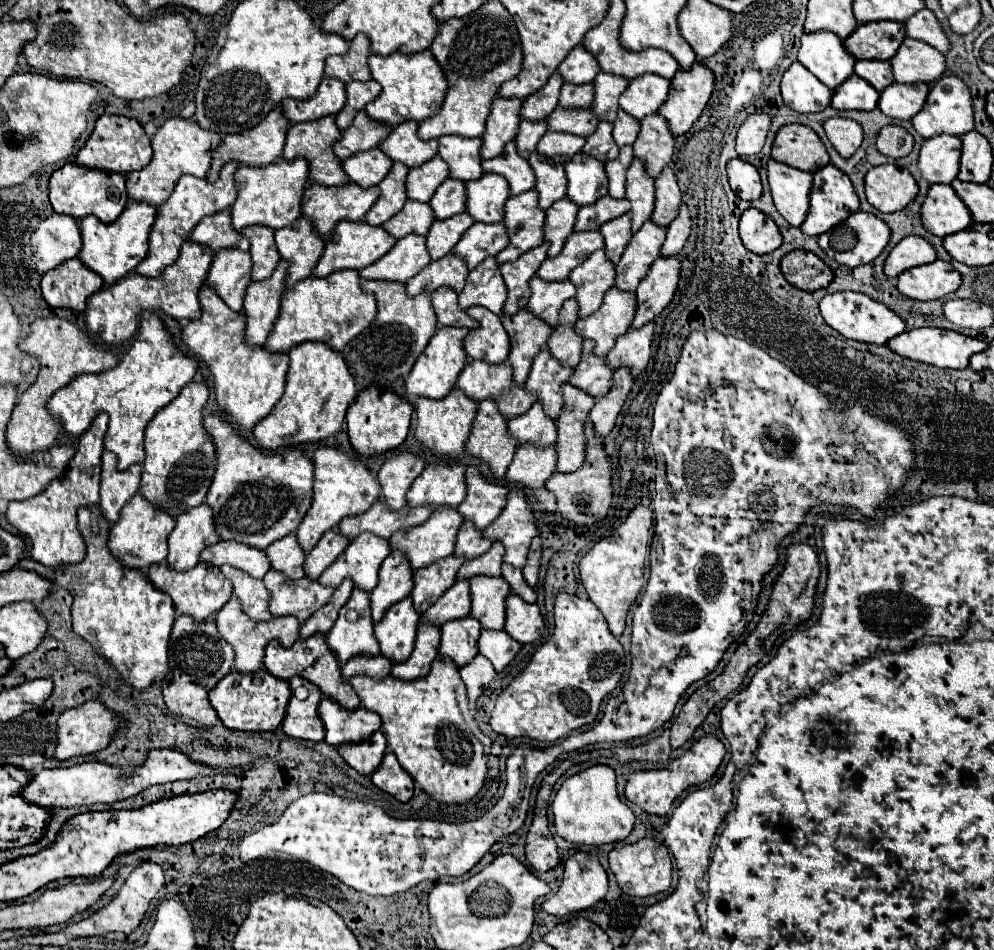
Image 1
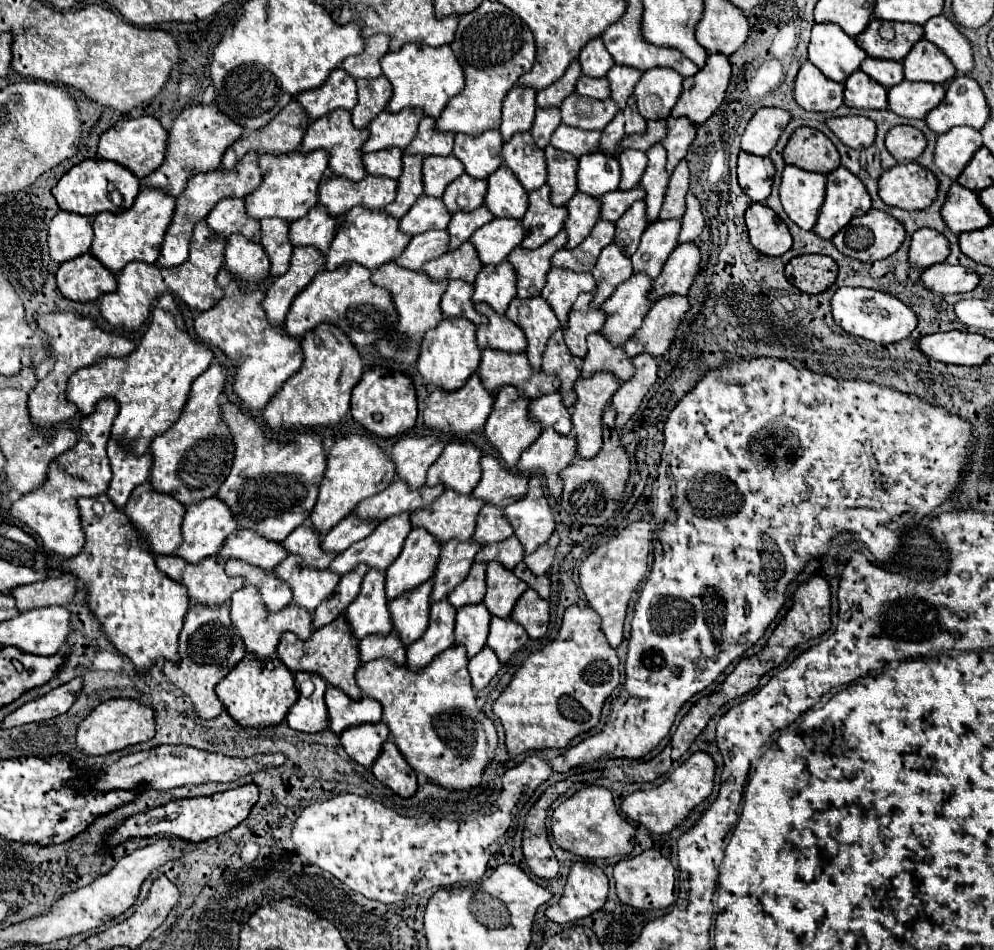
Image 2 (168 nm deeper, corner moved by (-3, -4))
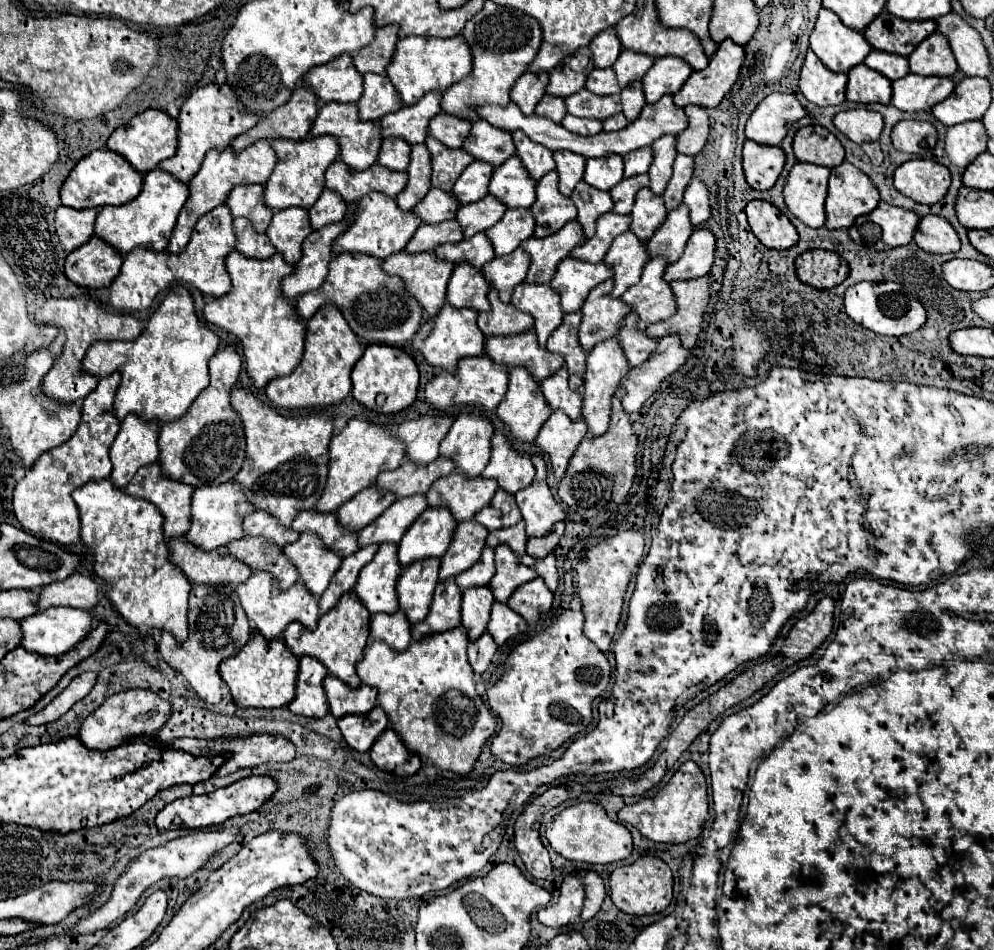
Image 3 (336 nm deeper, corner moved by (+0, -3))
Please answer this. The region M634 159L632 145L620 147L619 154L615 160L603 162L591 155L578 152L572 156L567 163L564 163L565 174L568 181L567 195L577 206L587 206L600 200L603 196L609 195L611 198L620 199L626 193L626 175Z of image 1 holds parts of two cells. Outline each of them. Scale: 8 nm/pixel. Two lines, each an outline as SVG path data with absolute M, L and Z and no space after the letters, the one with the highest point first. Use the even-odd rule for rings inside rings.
M632 145L620 147L619 154L615 160L605 162L605 170L608 177L608 195L611 198L620 199L626 193L626 175L634 159Z
M578 152L564 163L568 181L567 195L577 206L587 206L608 195L605 162Z

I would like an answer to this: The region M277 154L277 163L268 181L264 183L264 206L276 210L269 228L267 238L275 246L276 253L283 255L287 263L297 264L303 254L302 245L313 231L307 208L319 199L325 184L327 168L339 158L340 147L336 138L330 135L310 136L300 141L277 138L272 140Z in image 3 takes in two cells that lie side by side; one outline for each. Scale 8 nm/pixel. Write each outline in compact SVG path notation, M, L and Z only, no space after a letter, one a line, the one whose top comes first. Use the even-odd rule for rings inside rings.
M330 135L310 136L300 141L277 138L272 140L272 146L277 154L277 163L268 181L264 183L264 206L276 211L313 206L326 186L327 168L339 158L340 147L337 146L336 138Z
M290 207L288 210L276 211L266 235L277 254L283 255L287 263L297 264L303 254L304 239L312 231L308 210L304 207Z

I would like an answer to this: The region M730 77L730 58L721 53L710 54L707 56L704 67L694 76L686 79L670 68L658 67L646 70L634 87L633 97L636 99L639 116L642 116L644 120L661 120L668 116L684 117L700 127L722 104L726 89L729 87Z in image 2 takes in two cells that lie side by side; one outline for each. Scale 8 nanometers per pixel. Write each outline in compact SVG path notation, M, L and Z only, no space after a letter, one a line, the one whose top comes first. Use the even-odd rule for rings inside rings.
M721 53L707 56L699 72L683 79L683 90L672 107L672 118L687 118L697 127L714 115L725 99L731 77L730 58Z
M659 67L646 70L633 90L639 116L647 121L668 118L682 90L683 76L675 70Z

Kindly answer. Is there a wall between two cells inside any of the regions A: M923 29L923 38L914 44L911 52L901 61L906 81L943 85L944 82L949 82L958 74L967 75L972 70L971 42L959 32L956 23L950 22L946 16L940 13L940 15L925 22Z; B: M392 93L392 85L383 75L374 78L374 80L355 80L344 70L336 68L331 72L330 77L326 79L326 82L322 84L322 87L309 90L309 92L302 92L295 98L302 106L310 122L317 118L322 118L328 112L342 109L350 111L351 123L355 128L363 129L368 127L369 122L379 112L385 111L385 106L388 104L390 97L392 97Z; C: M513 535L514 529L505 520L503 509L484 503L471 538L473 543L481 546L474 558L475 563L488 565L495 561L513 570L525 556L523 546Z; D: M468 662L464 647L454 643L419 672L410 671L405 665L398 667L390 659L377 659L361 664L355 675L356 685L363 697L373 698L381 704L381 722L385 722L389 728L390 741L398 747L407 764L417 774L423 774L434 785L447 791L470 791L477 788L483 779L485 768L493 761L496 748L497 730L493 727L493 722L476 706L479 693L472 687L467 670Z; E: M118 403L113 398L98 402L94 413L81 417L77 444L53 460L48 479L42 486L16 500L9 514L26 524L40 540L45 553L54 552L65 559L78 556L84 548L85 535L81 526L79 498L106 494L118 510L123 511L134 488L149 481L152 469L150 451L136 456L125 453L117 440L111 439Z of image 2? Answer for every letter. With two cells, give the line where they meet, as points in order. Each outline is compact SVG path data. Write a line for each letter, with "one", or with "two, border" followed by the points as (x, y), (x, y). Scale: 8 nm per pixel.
A: two, border (923, 38), (931, 41), (949, 59), (958, 73)
B: two, border (356, 80), (356, 102), (350, 111)
C: two, border (512, 535), (501, 541), (489, 543), (481, 547)
D: one
E: two, border (110, 438), (106, 444), (106, 454), (111, 477), (105, 493)

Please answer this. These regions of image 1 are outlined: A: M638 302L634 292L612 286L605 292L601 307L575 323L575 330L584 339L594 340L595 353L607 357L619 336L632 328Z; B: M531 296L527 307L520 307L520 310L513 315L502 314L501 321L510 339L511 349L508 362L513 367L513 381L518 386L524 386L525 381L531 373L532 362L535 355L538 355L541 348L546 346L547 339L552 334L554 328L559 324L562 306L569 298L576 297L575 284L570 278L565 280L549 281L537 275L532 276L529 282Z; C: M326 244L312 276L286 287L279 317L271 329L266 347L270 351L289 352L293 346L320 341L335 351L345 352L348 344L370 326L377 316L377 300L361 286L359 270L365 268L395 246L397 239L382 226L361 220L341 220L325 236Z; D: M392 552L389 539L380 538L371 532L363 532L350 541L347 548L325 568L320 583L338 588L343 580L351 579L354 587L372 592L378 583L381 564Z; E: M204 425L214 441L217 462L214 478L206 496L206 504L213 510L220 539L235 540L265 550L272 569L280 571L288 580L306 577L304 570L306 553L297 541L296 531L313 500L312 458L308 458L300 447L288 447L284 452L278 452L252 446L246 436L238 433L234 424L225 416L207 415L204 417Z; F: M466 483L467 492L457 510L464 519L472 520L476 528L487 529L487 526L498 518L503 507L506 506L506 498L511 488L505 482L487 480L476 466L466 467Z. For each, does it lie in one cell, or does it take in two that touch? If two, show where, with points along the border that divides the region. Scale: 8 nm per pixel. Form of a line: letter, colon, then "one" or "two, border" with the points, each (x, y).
A: one
B: two, border (526, 307), (540, 317), (553, 328)
C: two, border (357, 271), (352, 268), (346, 268), (335, 270), (323, 277), (312, 276)
D: one
E: two, border (295, 533), (287, 533), (275, 539), (264, 549)
F: one

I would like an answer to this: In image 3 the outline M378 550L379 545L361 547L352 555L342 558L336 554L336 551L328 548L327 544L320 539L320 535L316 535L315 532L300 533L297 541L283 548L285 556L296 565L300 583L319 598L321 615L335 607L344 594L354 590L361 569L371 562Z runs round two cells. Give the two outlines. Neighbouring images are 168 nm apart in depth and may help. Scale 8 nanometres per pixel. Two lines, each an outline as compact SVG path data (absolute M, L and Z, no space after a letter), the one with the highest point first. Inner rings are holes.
M315 532L300 533L299 539L286 545L283 551L296 565L300 583L316 598L326 591L342 562L342 557L328 548Z
M379 545L361 547L352 555L342 558L341 566L331 578L326 591L320 595L321 615L335 607L344 594L354 590L361 569L371 562L378 550Z

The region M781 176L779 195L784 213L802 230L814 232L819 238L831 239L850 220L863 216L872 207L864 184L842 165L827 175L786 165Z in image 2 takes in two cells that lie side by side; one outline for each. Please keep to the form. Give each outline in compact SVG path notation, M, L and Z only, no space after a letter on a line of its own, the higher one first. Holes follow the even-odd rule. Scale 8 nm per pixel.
M786 165L780 184L784 213L802 230L812 231L824 202L826 175Z
M840 165L826 175L825 197L812 231L819 238L831 239L850 220L863 216L872 207L864 184Z

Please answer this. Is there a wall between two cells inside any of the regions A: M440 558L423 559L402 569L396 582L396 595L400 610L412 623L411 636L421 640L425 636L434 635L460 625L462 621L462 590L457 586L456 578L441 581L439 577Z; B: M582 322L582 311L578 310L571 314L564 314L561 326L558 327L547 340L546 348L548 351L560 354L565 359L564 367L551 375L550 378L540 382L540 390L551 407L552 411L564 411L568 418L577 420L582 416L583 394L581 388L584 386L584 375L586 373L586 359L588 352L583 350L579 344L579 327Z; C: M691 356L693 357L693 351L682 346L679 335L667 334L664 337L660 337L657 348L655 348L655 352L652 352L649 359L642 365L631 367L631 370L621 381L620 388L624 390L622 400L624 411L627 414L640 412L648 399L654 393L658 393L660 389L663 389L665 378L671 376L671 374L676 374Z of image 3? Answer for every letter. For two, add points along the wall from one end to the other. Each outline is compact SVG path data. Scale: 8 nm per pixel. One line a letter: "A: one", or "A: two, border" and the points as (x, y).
A: two, border (440, 581), (434, 586), (428, 612), (421, 620), (412, 624)
B: two, border (564, 367), (567, 371), (568, 384), (572, 388), (580, 390)
C: one

